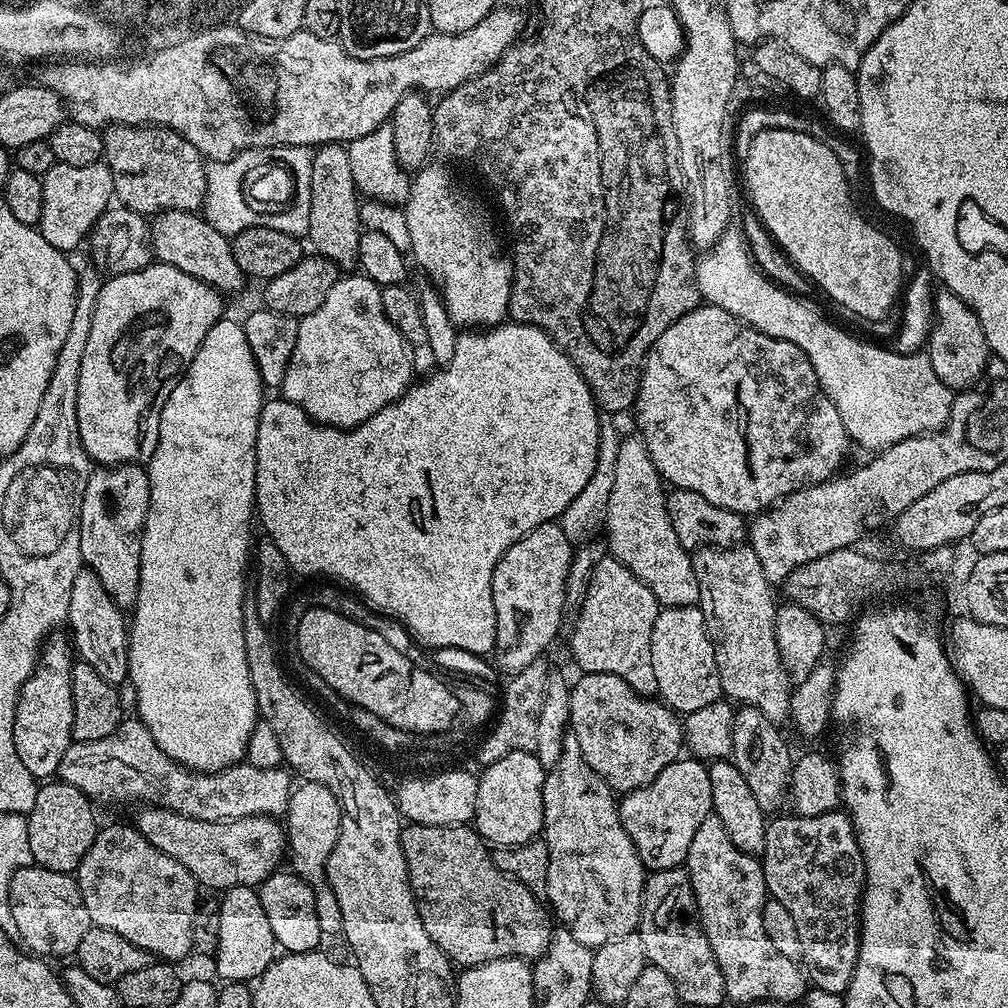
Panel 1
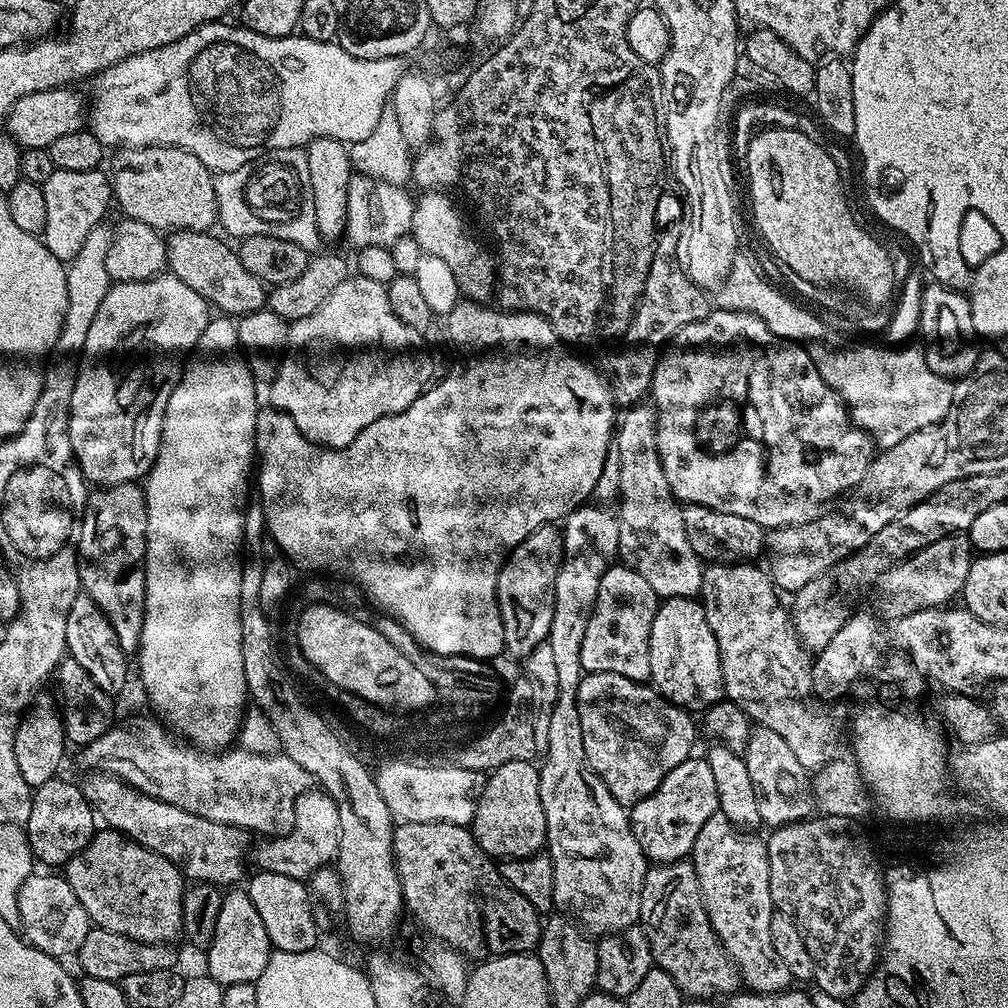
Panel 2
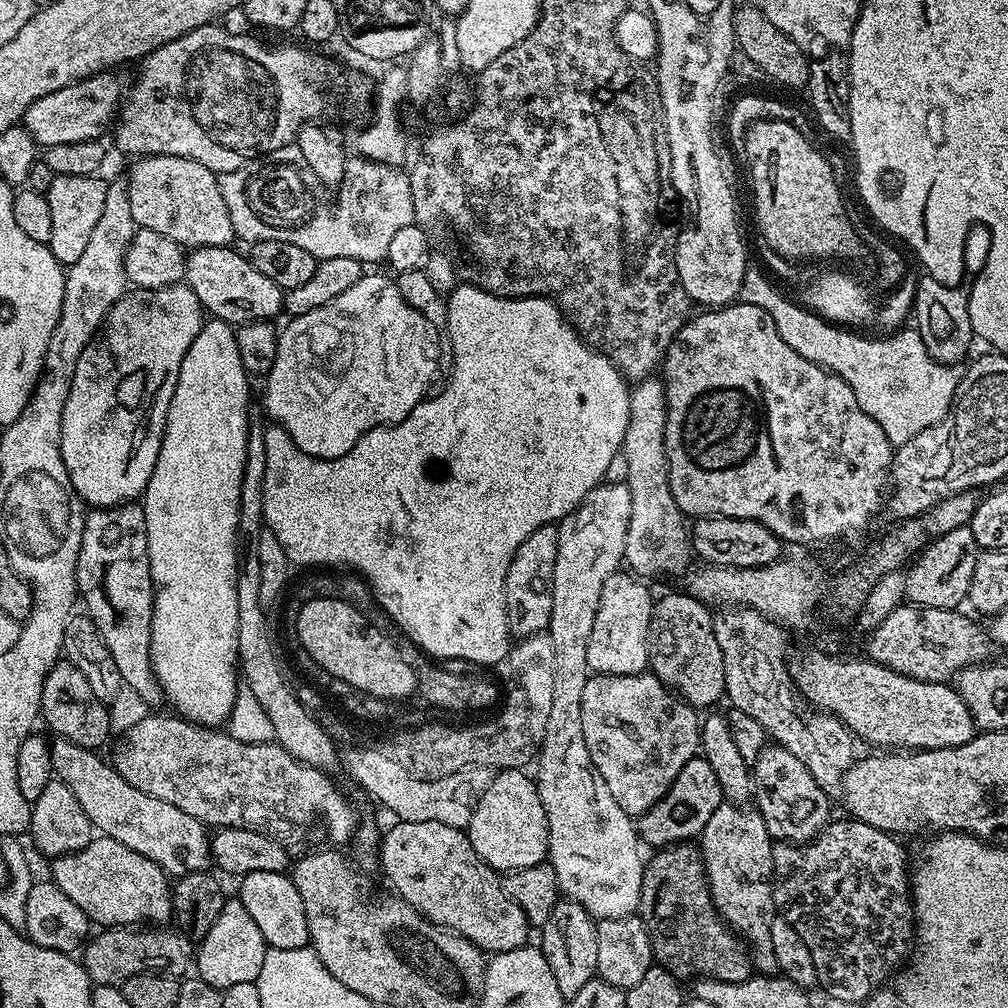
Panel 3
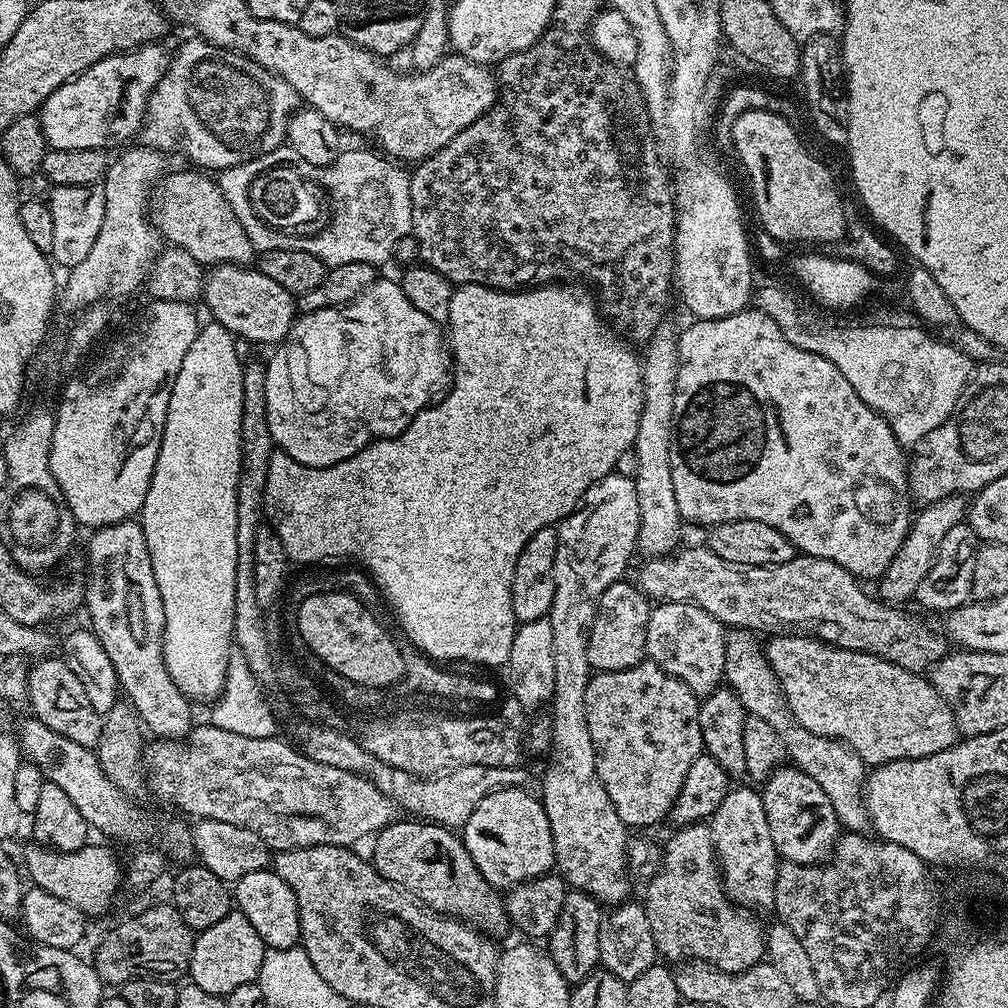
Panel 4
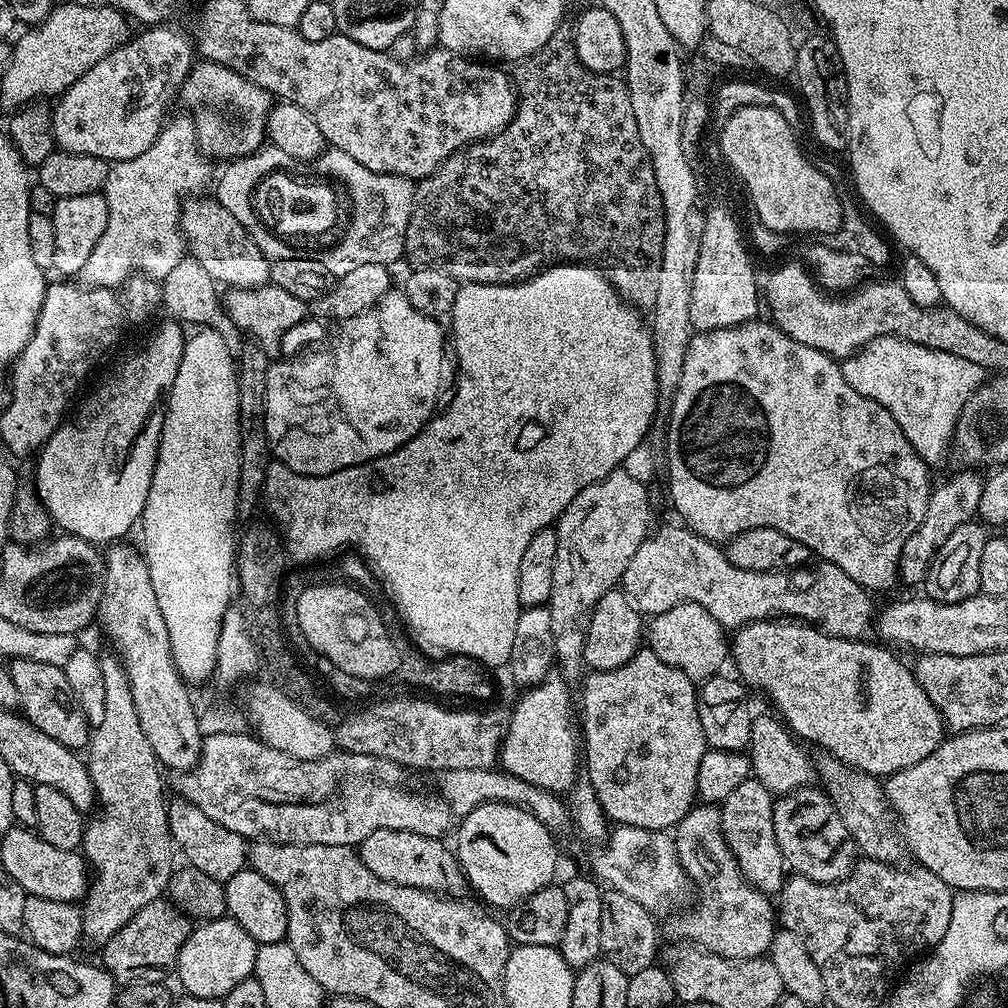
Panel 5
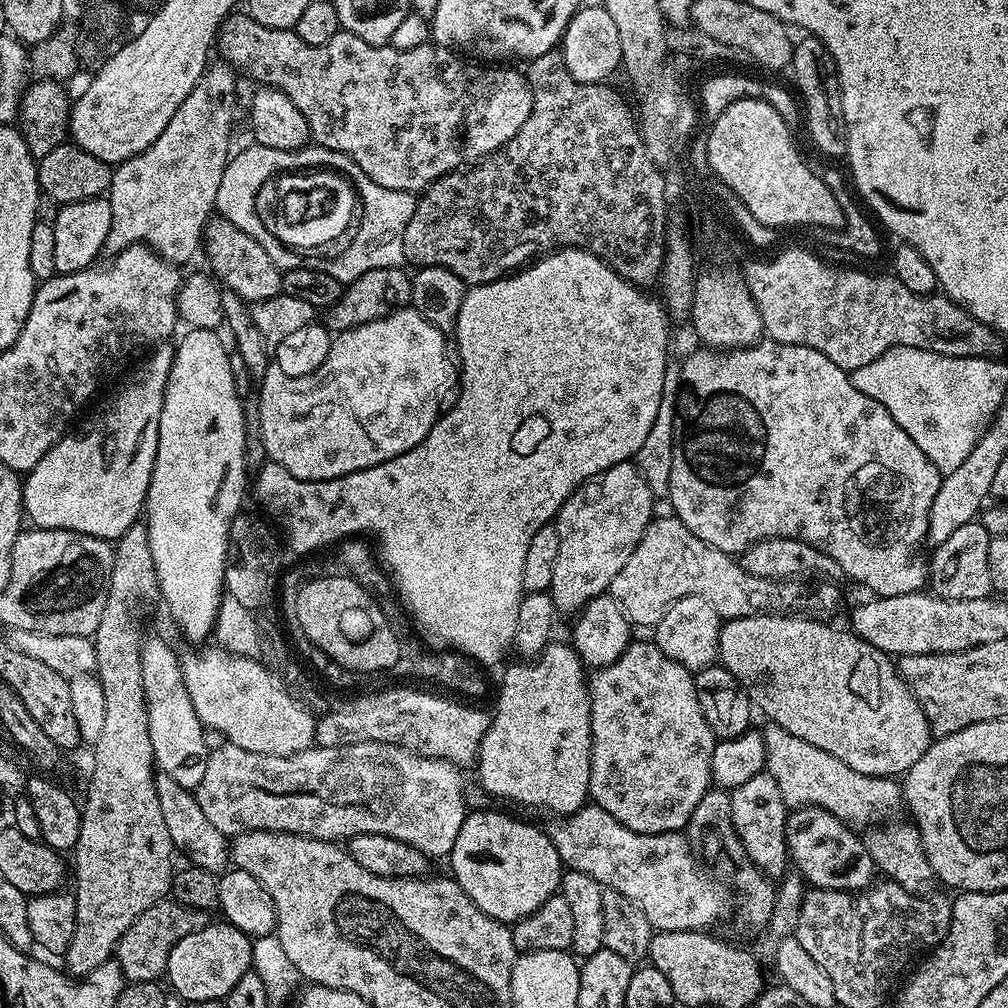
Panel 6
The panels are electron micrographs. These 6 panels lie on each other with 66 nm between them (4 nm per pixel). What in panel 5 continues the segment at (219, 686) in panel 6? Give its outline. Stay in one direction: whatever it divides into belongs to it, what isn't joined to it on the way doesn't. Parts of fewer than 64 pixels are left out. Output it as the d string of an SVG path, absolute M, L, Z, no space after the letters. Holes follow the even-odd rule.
M263 682L263 683L264 684L258 685L257 688L254 689L253 692L250 693L248 696L249 717L247 716L247 719L250 721L250 724L251 724L250 719L252 719L252 724L254 727L256 727L256 729L254 729L254 732L255 735L258 737L258 739L260 739L260 741L264 743L266 746L270 746L271 748L273 748L274 750L278 750L279 752L285 752L286 755L293 756L294 759L296 760L321 760L321 758L323 758L324 756L333 755L334 752L333 729L329 727L329 725L322 723L322 721L314 719L314 717L311 716L311 714L309 714L306 710L302 710L301 708L299 708L299 706L297 706L297 704L294 701L292 701L292 699L289 698L289 696L287 696L286 694L282 694L282 690L280 688L273 686L271 683L268 682Z

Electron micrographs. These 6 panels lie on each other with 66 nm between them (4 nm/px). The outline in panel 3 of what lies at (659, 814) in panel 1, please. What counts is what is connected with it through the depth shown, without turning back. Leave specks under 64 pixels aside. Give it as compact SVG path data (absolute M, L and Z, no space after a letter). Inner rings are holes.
M694 758L682 766L678 778L674 778L664 797L638 817L638 835L652 850L695 841L706 822L710 822L710 814L718 810L723 800L722 786L718 786L718 777L714 775L714 770L710 770L710 762Z

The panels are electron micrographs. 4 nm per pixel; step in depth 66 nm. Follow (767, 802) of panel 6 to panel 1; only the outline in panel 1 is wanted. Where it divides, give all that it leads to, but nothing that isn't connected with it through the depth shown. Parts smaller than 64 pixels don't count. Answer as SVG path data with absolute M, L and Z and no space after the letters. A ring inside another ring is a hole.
M715 814L706 818L690 842L686 871L696 899L696 914L722 970L724 995L736 1004L755 1006L759 1000L782 1002L785 1006L803 1001L810 984L797 961L786 958L770 942L762 926L762 906L768 896L764 866L730 842L726 826Z

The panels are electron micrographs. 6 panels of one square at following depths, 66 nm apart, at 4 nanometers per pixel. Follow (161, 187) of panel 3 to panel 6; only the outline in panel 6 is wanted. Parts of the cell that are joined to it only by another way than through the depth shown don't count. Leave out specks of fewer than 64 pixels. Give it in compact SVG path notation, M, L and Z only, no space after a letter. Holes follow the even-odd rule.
M223 218L213 219L204 225L202 235L202 252L208 255L208 264L211 275L225 289L238 293L245 302L255 302L257 300L269 300L282 292L282 272L276 267L275 262L238 226L234 226L230 221Z

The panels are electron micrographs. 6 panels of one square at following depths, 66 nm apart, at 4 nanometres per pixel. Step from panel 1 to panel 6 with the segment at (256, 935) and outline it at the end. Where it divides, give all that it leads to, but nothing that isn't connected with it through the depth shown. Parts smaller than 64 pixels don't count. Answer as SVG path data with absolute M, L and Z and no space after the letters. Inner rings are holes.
M209 922L205 928L186 934L174 950L170 950L166 980L172 983L171 991L185 1002L214 998L223 1000L234 982L252 967L252 940L245 932L227 922Z

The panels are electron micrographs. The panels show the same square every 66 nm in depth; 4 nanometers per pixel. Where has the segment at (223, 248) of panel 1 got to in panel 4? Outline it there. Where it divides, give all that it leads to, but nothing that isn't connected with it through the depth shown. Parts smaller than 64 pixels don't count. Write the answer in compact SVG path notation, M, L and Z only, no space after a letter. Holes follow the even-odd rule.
M218 264L207 269L204 278L204 290L202 293L202 304L212 311L211 319L215 323L226 326L232 335L241 341L250 340L254 344L269 344L275 346L281 340L288 337L288 331L298 319L298 300L291 296L278 282L266 278L259 270L252 266L241 266L238 264Z

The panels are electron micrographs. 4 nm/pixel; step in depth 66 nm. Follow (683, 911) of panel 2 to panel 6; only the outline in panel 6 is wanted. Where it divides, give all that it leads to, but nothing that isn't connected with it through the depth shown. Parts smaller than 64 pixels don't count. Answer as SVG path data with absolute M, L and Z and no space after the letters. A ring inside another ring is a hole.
M712 786L709 787L706 794L702 794L702 802L698 802L698 806L694 806L694 814L690 814L686 839L689 848L693 853L698 854L699 859L705 865L707 865L706 863L720 864L721 870L728 876L732 876L736 872L736 888L738 891L744 892L744 905L740 908L740 916L744 919L746 927L763 929L772 917L772 911L776 908L778 888L769 877L753 866L750 858L744 852L744 847L730 818L730 795L725 789ZM732 856L736 856L736 864L732 861Z

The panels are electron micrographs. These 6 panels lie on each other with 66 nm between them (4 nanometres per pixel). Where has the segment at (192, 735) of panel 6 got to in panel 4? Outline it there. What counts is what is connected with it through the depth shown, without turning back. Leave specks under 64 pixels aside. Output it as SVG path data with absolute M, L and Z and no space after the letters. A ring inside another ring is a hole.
M135 519L123 520L120 524L111 524L109 528L97 528L89 536L92 537L88 540L86 612L88 608L89 622L87 621L87 623L90 625L90 631L98 638L98 642L102 642L102 650L106 650L106 655L110 657L110 663L114 666L114 674L120 683L120 692L122 693L123 699L131 704L136 715L140 717L141 725L143 725L149 733L152 731L154 734L153 737L162 740L183 741L194 727L194 719L192 720L193 705L190 703L188 697L182 694L182 690L178 690L178 686L174 686L174 678L170 678L170 670L166 670L166 662L164 661L164 611L162 610L162 594L158 590L158 582L154 578L154 566L150 562L150 550L146 546L144 528Z

